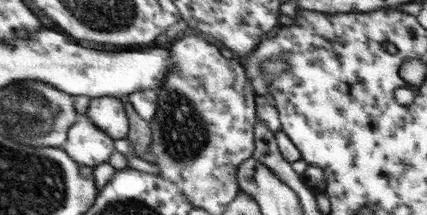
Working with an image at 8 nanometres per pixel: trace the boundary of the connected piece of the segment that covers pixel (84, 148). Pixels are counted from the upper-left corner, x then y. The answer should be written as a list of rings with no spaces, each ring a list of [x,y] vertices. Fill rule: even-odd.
[[[81,115],[69,130],[68,140],[61,146],[82,166],[96,167],[108,163],[115,148],[115,140],[93,123],[88,115]]]

